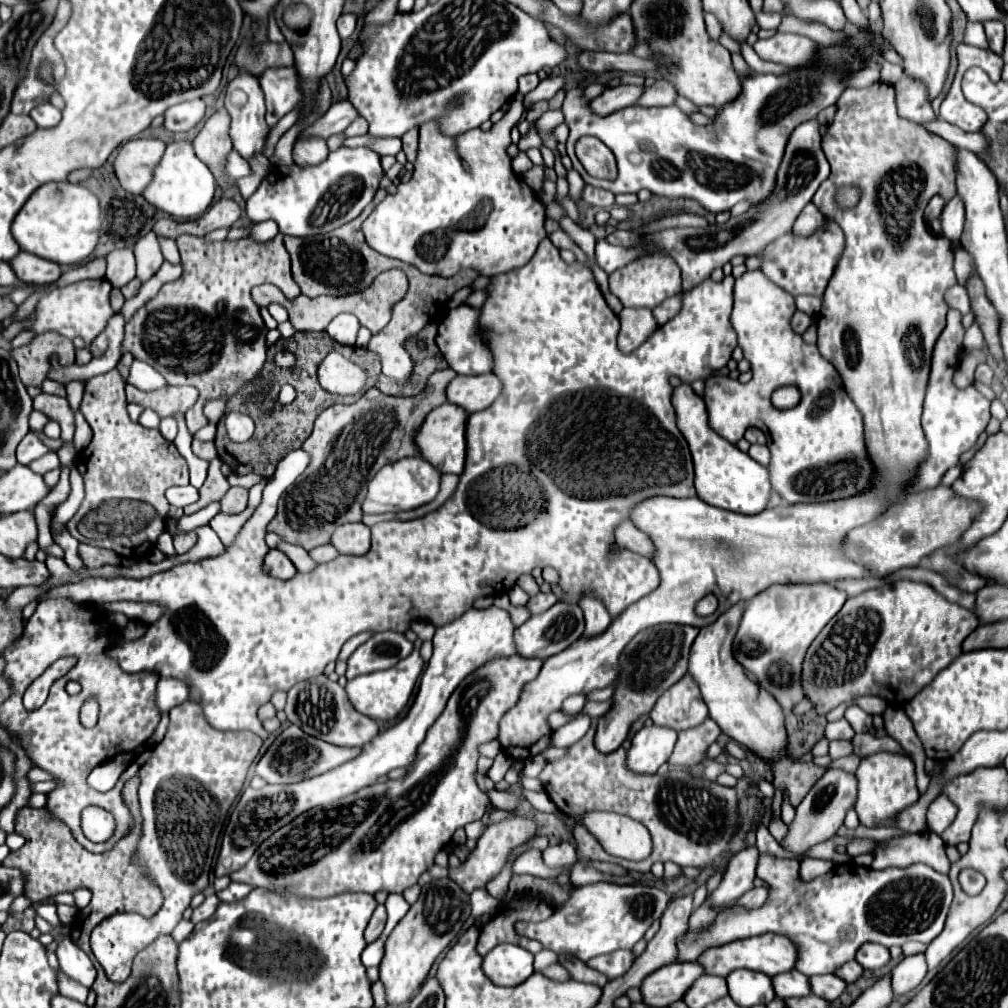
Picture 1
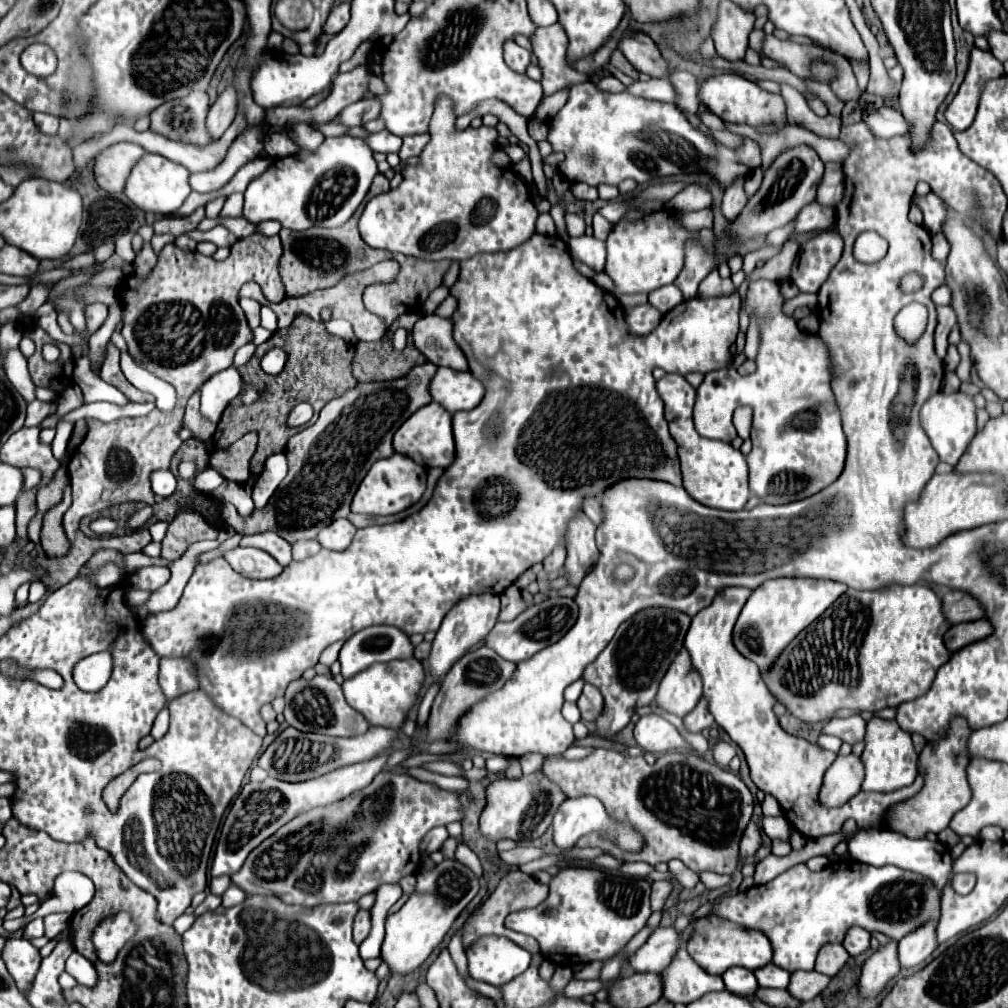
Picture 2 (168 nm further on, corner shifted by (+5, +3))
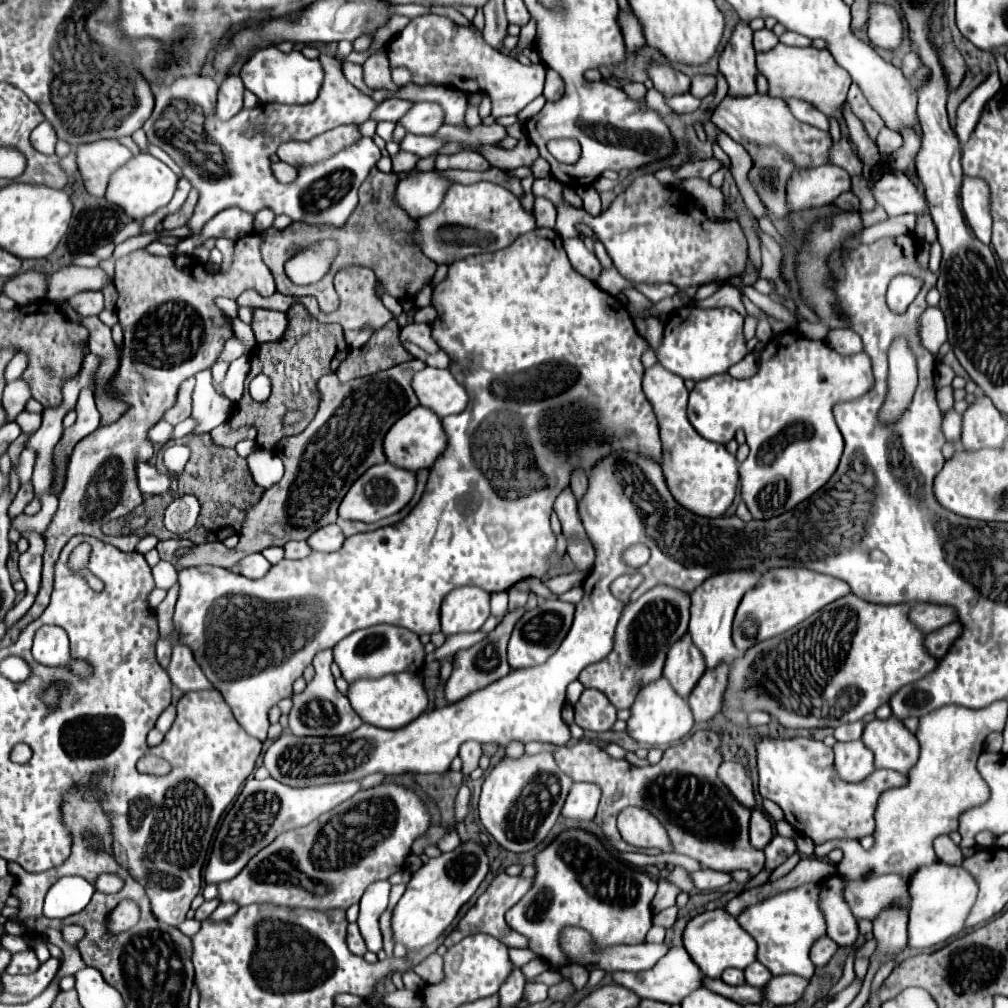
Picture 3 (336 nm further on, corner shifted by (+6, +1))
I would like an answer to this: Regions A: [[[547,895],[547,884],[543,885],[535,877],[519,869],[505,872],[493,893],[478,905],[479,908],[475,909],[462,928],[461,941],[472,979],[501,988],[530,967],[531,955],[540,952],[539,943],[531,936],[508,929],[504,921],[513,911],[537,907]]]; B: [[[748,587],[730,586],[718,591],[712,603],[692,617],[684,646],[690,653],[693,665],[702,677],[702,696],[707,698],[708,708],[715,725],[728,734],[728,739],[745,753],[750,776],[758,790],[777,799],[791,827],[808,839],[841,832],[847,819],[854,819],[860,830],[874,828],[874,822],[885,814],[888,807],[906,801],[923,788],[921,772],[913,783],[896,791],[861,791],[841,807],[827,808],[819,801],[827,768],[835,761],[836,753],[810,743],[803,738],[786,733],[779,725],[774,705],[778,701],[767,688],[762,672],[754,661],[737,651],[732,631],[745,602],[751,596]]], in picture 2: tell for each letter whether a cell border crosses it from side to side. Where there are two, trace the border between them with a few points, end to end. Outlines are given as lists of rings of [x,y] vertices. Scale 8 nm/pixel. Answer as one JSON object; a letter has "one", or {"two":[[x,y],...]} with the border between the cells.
{"A":{"two":[[465,948],[480,936],[497,934],[515,942],[531,954]]},"B":"one"}

